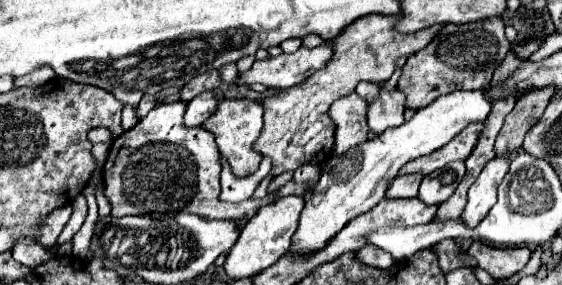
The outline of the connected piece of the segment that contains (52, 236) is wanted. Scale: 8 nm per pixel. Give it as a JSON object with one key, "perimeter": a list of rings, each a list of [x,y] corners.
{"perimeter":[[[70,204],[64,208],[56,208],[56,212],[52,212],[52,216],[48,216],[48,220],[44,220],[44,224],[40,224],[40,244],[44,244],[44,246],[56,244],[70,214],[72,214]]]}

